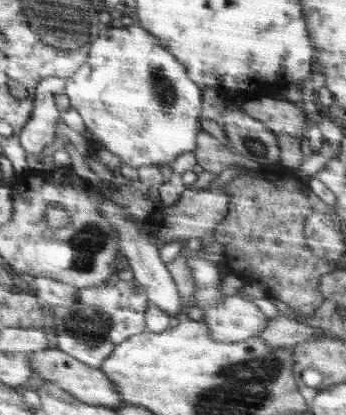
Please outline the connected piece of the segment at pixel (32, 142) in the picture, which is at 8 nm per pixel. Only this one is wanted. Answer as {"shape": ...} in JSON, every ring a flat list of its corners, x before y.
{"shape":[[48,77,37,84,33,113,19,135,25,153,38,155,54,148,55,136,60,136,57,130,60,113,54,95,63,92,64,87,65,78,62,77]]}

